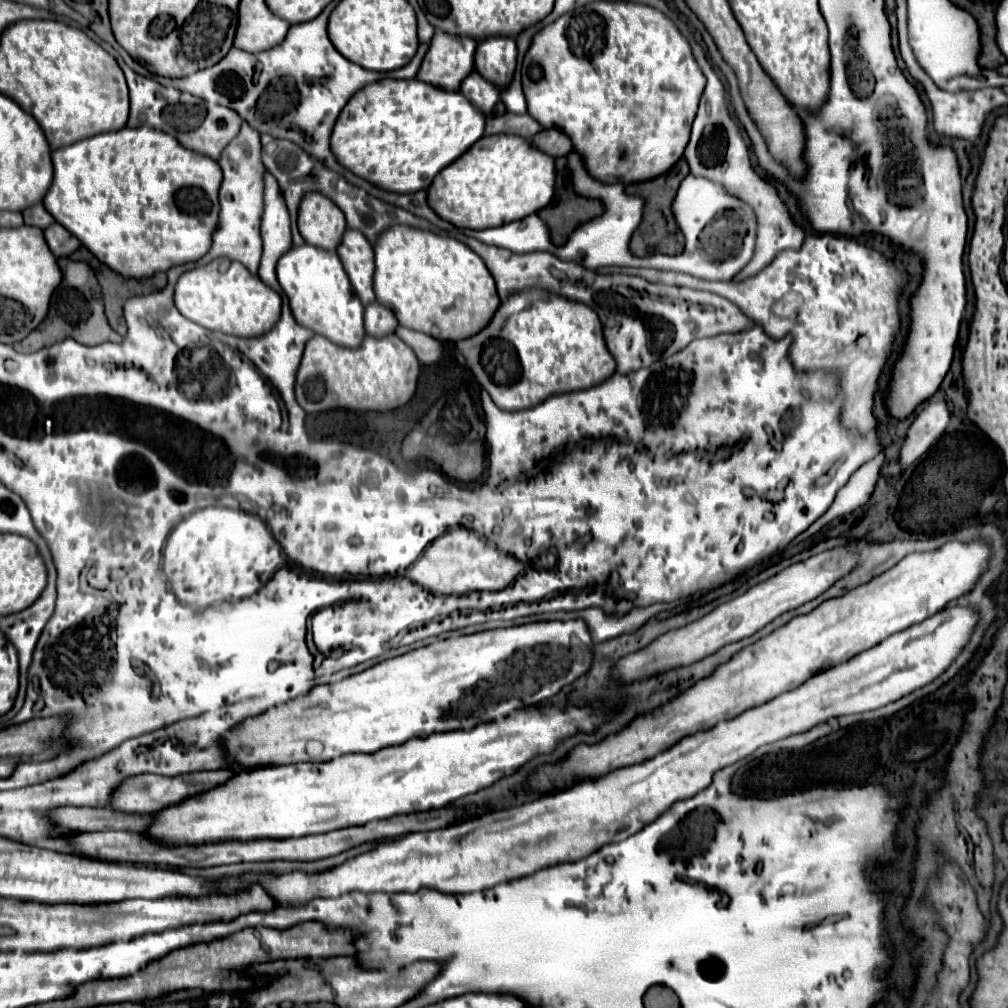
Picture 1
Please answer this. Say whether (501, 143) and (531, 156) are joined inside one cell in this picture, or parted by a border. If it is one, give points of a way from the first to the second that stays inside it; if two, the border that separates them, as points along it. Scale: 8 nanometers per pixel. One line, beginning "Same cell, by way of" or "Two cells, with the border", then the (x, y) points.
Same cell, by way of (523, 146)

